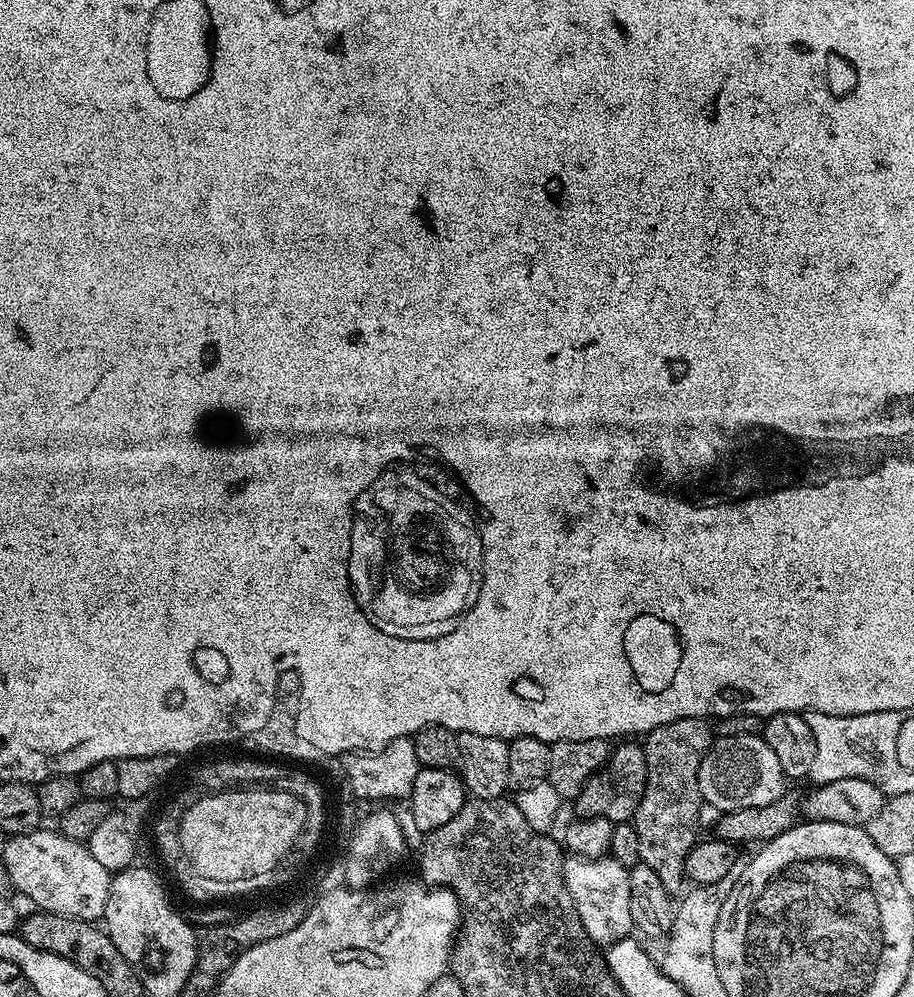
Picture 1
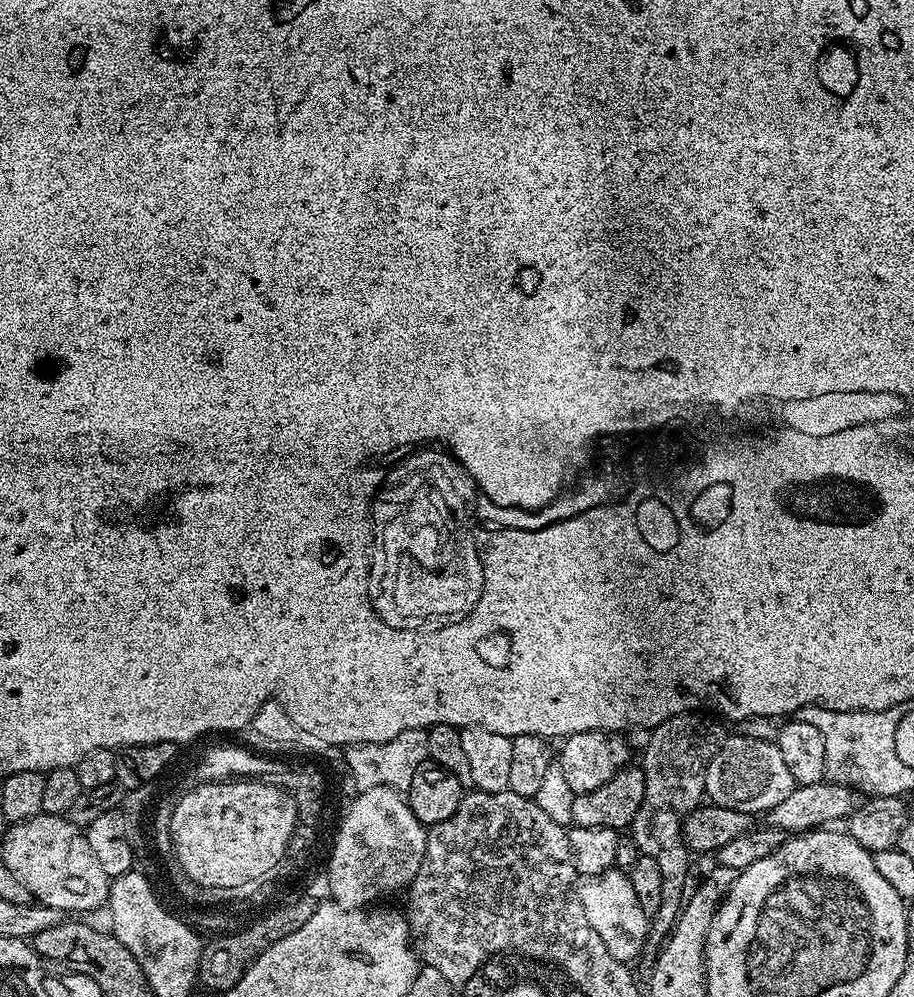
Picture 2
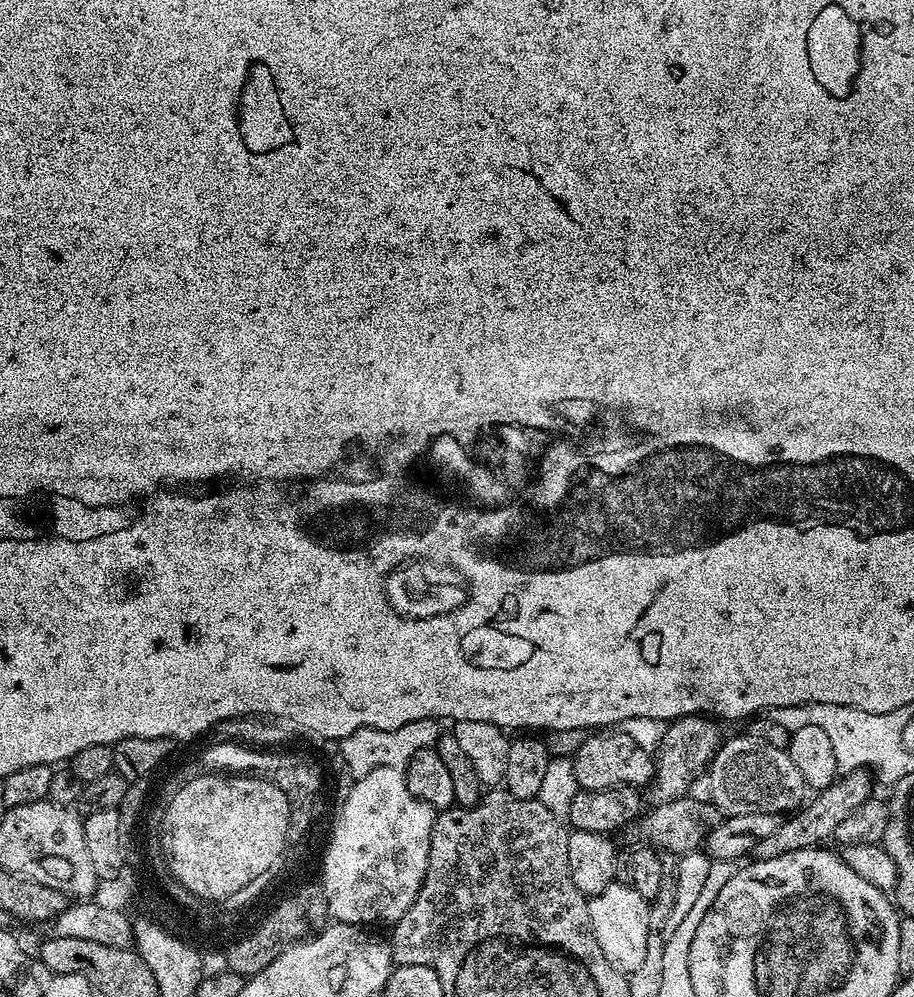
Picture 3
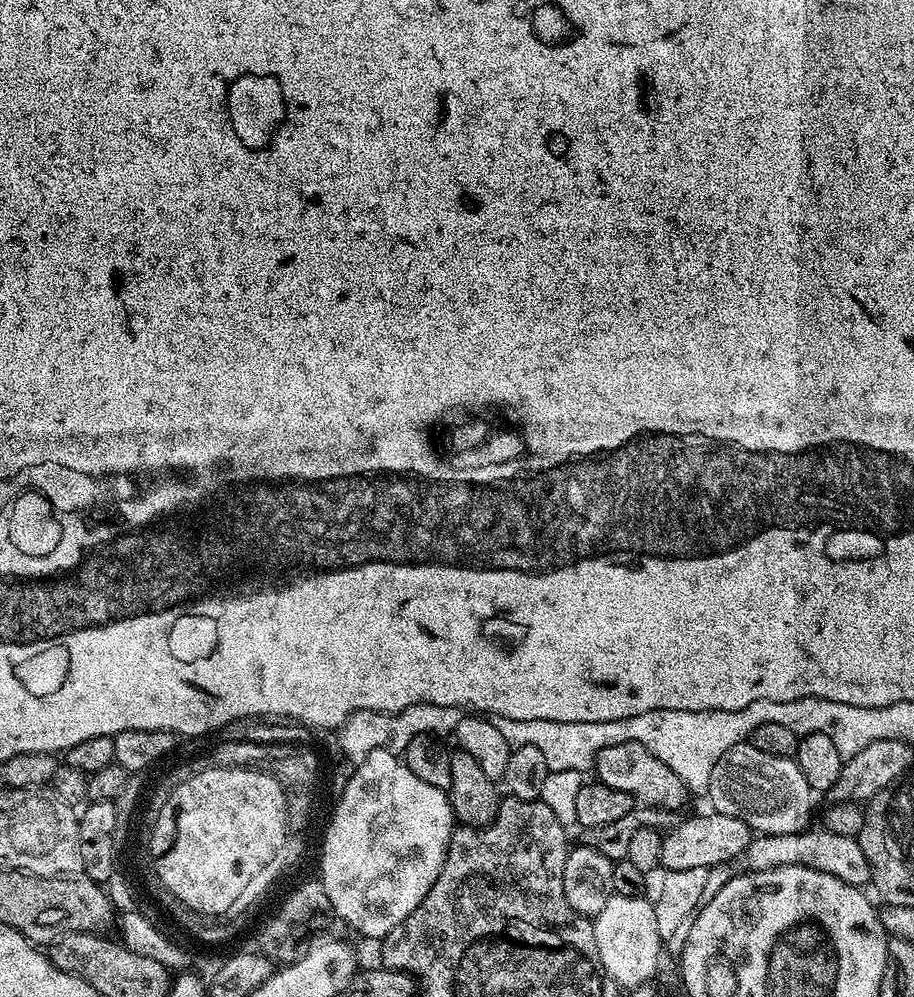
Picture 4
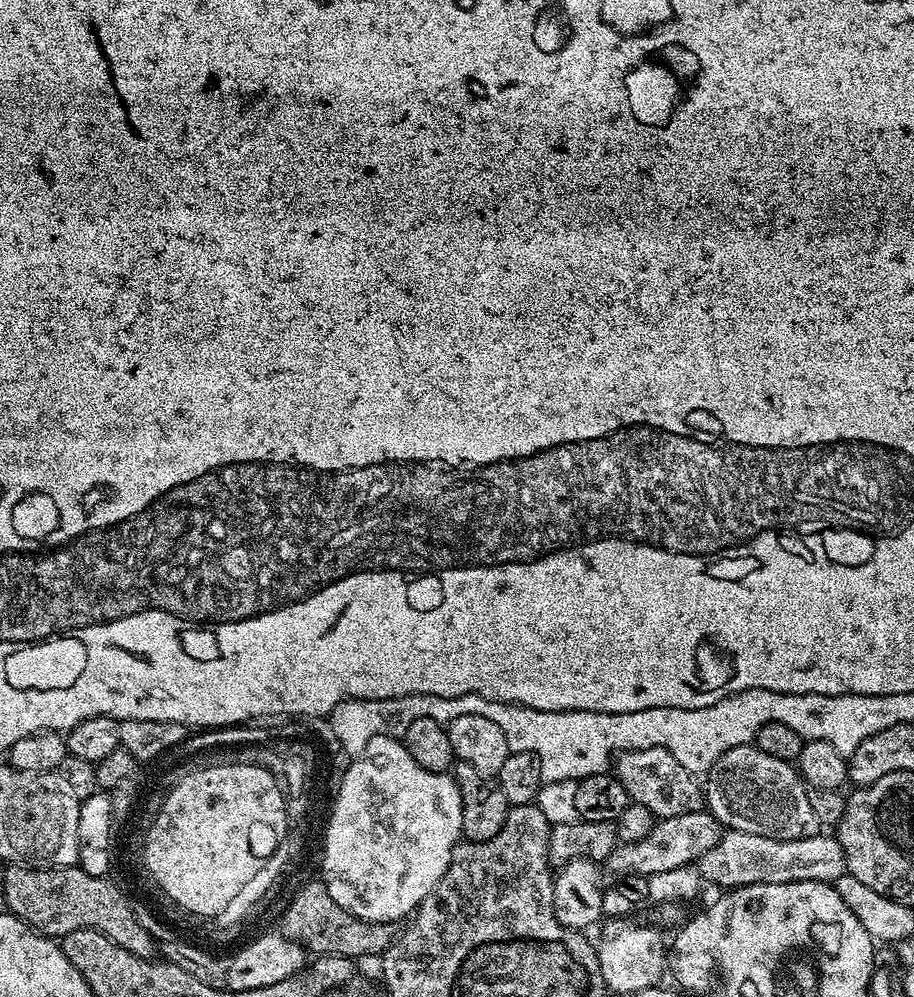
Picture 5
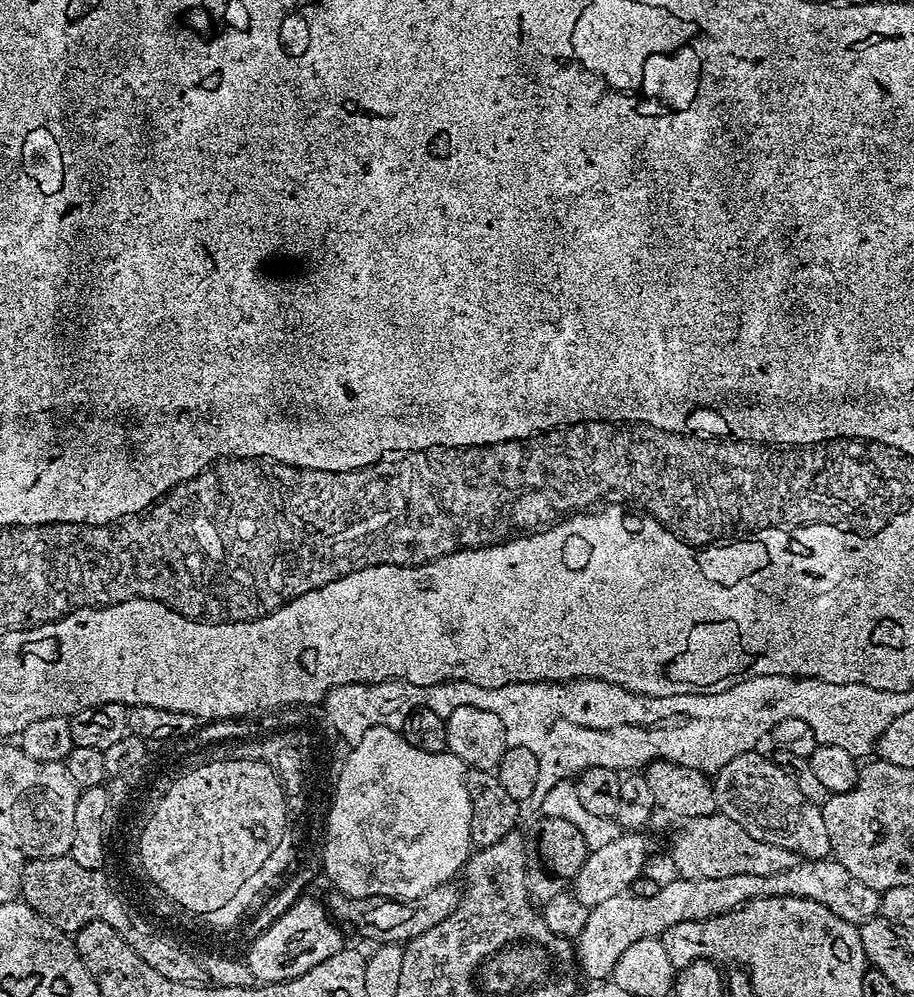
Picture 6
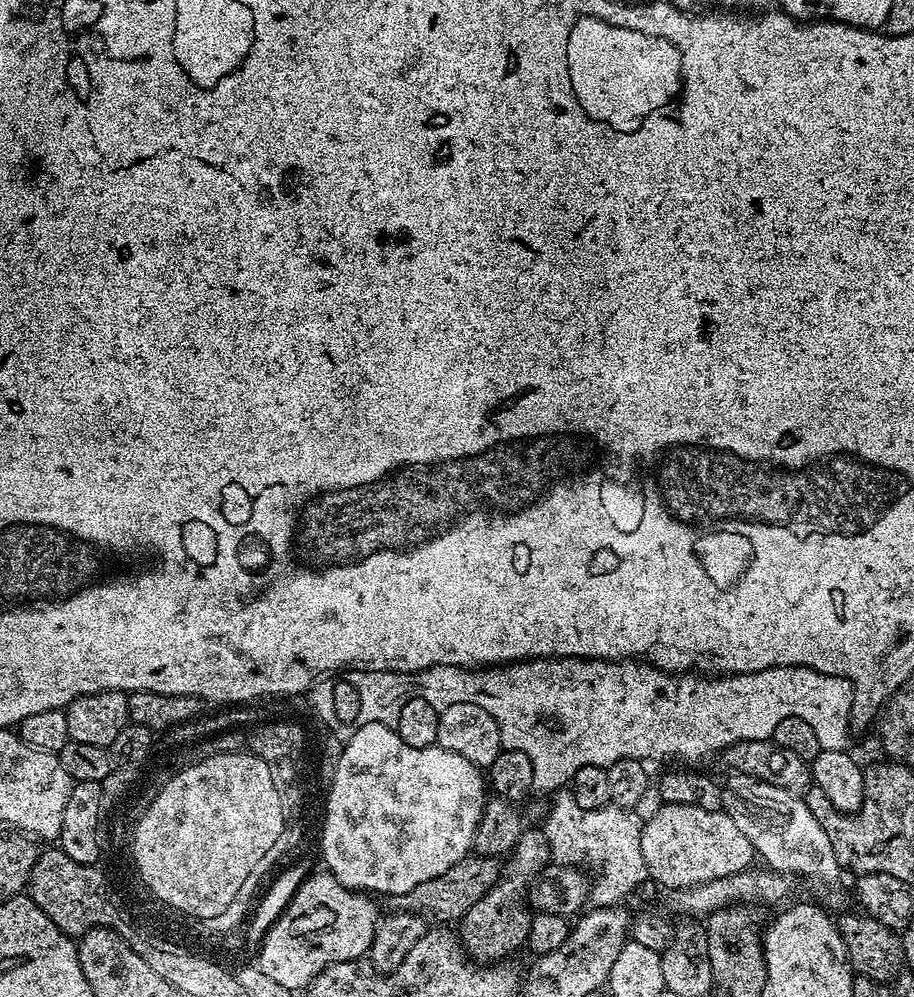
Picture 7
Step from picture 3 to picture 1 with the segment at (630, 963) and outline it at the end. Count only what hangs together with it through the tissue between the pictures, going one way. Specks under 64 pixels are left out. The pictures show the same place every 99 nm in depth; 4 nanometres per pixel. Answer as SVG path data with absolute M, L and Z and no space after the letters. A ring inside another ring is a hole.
M569 855L564 862L564 881L570 898L574 898L578 918L593 944L607 946L619 940L627 940L633 935L627 868L623 868L609 855L600 856L596 860Z

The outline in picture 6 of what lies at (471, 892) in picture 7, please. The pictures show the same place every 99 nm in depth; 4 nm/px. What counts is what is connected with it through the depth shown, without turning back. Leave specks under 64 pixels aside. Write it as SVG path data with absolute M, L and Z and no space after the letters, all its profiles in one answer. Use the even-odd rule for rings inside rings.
M449 882L434 886L434 890L426 890L413 900L387 900L384 896L371 896L371 898L354 898L343 896L342 893L329 891L326 907L335 923L345 933L357 932L364 940L373 940L373 945L399 944L403 945L409 940L426 934L426 930L434 930L438 922L450 918L450 914L456 908L460 900L460 892L457 885Z

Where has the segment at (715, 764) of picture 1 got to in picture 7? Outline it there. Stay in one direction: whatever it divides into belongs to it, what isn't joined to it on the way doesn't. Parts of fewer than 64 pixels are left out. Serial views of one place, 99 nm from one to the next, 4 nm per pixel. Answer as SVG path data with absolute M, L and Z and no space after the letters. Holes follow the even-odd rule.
M741 772L732 774L728 781L723 781L720 790L720 806L726 815L734 818L734 826L750 838L753 850L757 857L774 872L780 872L783 876L797 878L801 876L820 888L836 888L840 884L842 869L838 858L834 858L834 849L830 846L830 838L826 838L826 830L818 826L814 814L805 806L803 799L786 790L779 789L772 784L771 779L759 780L753 776L747 776Z

